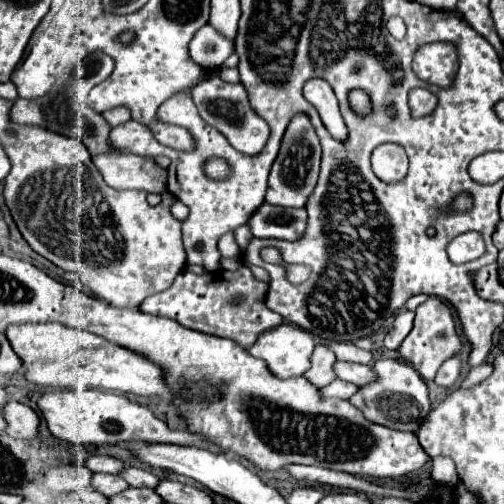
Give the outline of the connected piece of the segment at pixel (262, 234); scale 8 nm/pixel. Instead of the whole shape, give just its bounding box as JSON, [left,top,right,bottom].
[249,204,307,240]

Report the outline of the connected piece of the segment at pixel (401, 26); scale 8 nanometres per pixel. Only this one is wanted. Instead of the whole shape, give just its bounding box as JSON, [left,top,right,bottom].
[385,18,406,38]

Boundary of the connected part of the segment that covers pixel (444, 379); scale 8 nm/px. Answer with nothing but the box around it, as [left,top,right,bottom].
[435,358,461,388]

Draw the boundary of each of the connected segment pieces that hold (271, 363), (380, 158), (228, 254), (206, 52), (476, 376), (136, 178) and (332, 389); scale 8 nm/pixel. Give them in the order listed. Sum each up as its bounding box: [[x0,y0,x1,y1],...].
[[249,324,313,378],[371,144,407,182],[219,232,241,258],[189,24,233,68],[461,362,493,388],[95,154,167,194],[321,380,359,398]]

